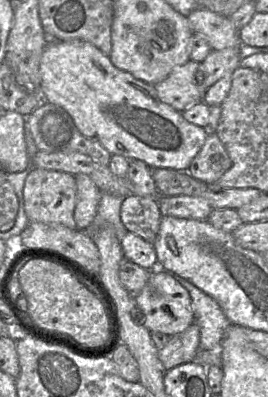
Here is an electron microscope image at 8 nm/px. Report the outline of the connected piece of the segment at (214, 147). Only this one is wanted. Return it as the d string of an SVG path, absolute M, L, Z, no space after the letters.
M209 130L203 146L189 165L189 174L199 181L215 183L230 167L231 159L224 145L216 132Z

